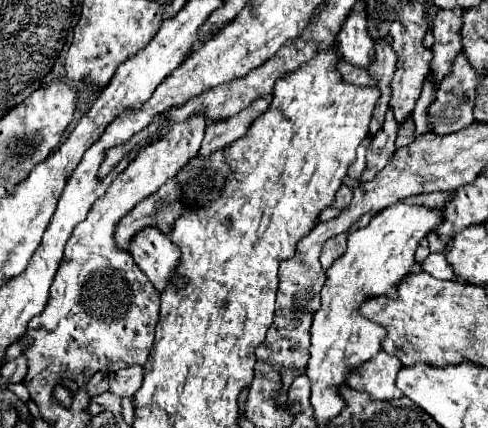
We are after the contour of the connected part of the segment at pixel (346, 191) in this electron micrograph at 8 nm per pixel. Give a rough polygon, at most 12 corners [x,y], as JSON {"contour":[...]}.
{"contour":[[343,185],[323,221],[337,217],[353,199],[353,187]]}

